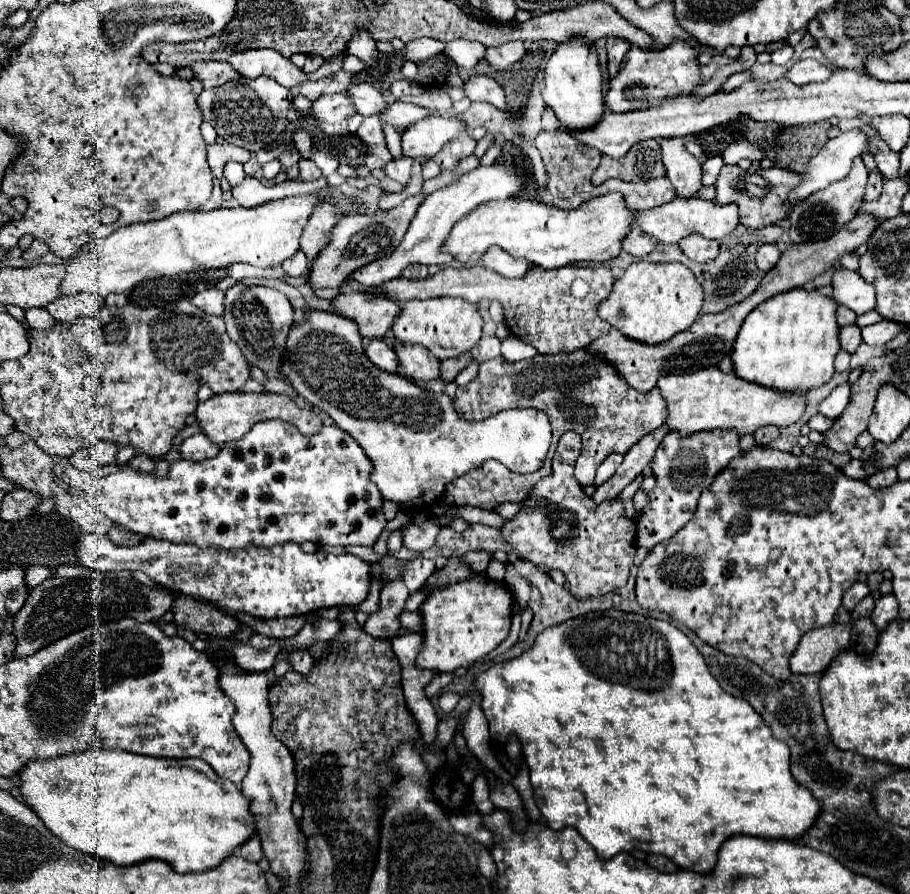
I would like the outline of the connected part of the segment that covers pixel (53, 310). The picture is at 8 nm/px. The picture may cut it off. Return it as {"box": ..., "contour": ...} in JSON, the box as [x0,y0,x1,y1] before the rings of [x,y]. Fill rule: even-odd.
{"box":[46,293,104,323],"contour":[[[80,293],[80,295],[70,295],[70,297],[58,297],[56,301],[46,305],[46,311],[56,319],[56,321],[70,321],[74,323],[78,315],[94,315],[102,309],[104,299],[98,295],[90,293]]]}

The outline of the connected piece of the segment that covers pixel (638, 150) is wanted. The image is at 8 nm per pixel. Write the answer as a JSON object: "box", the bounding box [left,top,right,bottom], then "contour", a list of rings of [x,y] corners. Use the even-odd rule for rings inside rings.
{"box":[592,139,666,185],"contour":[[[646,139],[636,143],[622,159],[612,159],[602,155],[598,169],[592,175],[592,183],[600,185],[606,179],[618,177],[622,181],[650,181],[664,177],[666,169],[660,157],[660,143],[656,139]]]}

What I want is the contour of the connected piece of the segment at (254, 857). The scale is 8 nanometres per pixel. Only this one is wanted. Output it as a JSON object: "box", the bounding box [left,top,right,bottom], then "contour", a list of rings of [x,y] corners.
{"box":[238,837,264,861],"contour":[[[250,837],[246,843],[242,843],[238,847],[238,855],[242,855],[248,861],[260,861],[264,857],[262,849],[260,849],[260,839],[258,837]]]}

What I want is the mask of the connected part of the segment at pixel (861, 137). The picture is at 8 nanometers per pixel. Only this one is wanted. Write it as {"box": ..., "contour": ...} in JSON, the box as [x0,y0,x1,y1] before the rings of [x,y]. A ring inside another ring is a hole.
{"box":[792,131,868,201],"contour":[[[844,131],[838,137],[830,139],[816,157],[812,157],[804,181],[796,191],[792,191],[792,201],[802,201],[808,195],[828,187],[832,181],[844,179],[850,169],[852,161],[858,155],[864,155],[868,149],[868,135],[864,131]]]}

